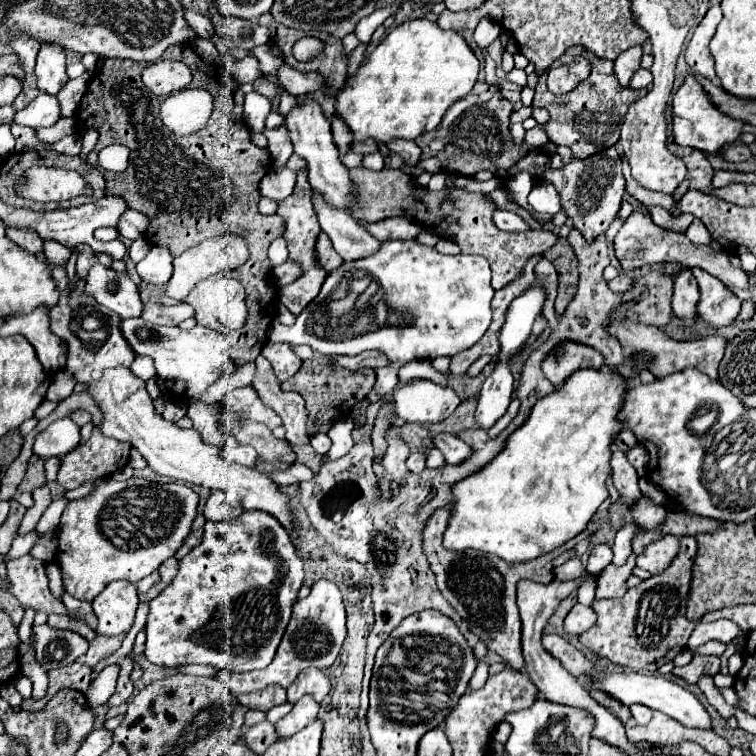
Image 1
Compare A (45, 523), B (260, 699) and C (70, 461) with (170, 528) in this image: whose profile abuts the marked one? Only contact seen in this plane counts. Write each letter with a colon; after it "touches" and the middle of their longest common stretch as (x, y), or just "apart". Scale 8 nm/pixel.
A: touches (61, 513)
B: apart
C: touches (101, 477)

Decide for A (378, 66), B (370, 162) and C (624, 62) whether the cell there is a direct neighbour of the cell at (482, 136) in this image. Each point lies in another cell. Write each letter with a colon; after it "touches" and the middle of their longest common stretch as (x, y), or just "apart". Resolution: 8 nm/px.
A: touches (447, 110)
B: apart
C: apart

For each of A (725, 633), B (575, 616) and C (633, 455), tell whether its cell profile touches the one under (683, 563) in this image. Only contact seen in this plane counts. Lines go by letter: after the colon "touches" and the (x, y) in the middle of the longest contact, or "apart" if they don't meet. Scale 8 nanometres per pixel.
A: touches (690, 634)
B: touches (592, 625)
C: apart

